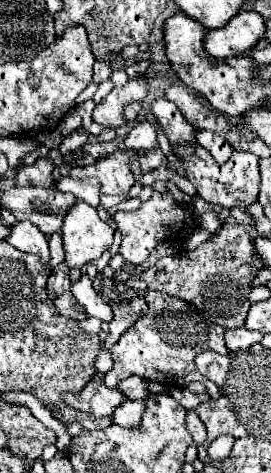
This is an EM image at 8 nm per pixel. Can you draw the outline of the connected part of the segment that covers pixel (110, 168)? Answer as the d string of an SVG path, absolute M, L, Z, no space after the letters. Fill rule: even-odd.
M115 151L103 159L97 159L93 165L75 167L69 171L69 175L97 177L101 181L101 195L125 195L131 189L129 157L121 151Z

